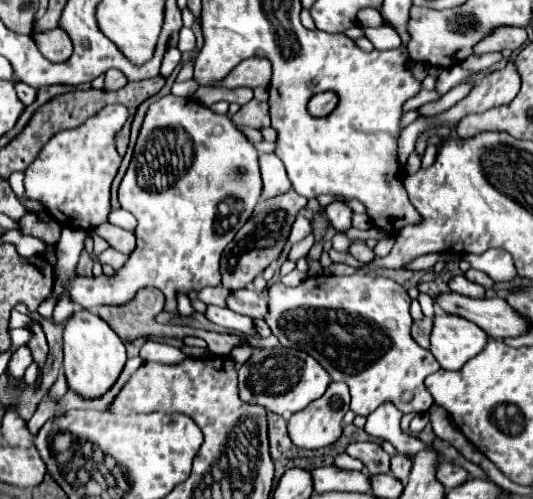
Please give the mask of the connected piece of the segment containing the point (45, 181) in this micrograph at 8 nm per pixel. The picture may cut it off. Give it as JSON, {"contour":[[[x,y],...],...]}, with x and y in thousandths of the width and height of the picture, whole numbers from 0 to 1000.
{"contour":[[[212,208],[197,212],[167,244],[144,253],[144,261],[103,269],[47,345],[47,393],[81,405],[92,433],[126,457],[163,465],[201,445],[201,429],[208,421],[205,381],[227,329],[227,313],[216,301],[216,273],[238,236],[238,216]]]}

